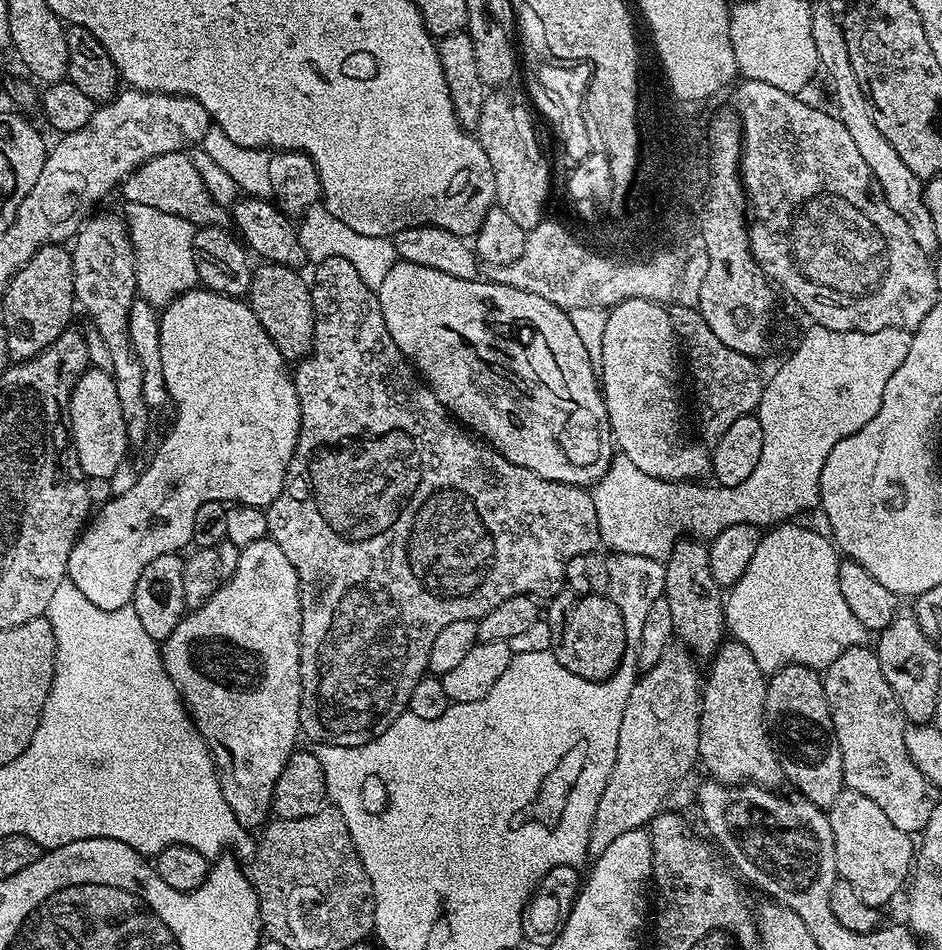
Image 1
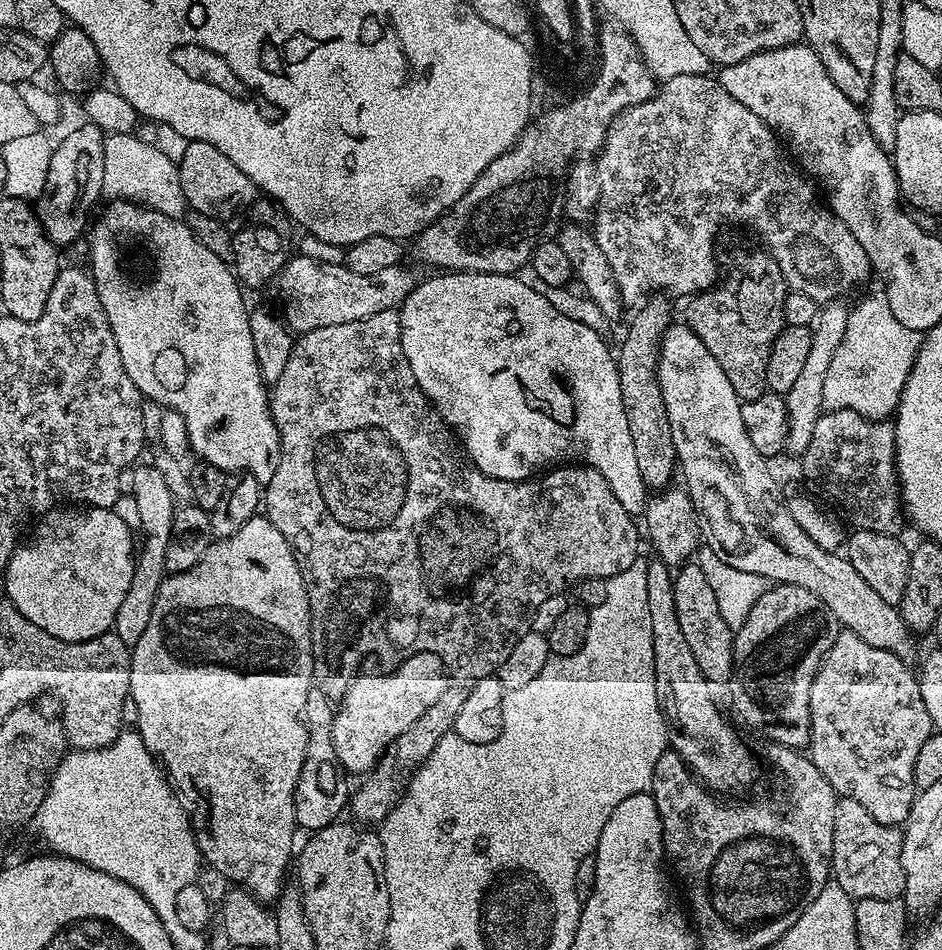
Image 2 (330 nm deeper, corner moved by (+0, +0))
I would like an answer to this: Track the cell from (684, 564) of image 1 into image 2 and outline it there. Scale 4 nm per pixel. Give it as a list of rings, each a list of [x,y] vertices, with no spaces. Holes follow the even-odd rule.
[[[653,294],[646,303],[631,313],[632,321],[628,324],[628,333],[620,344],[616,356],[616,368],[620,372],[622,386],[622,406],[626,410],[626,423],[630,426],[630,438],[634,438],[634,454],[638,461],[638,471],[642,473],[642,482],[649,490],[663,490],[673,483],[672,475],[677,475],[678,461],[674,438],[670,434],[670,414],[666,414],[666,402],[662,402],[662,390],[658,386],[656,364],[660,361],[660,343],[664,340],[666,330],[672,327],[673,301],[664,294]]]

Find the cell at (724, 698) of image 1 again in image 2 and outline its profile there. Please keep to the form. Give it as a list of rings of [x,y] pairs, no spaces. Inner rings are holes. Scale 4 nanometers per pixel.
[[[699,563],[682,564],[675,569],[672,585],[674,586],[674,610],[678,614],[678,626],[682,629],[682,635],[686,637],[691,652],[694,653],[694,662],[698,662],[698,670],[710,682],[724,679],[727,681],[732,675],[732,637],[734,630],[730,626],[726,626],[726,618],[722,618],[722,610],[718,610],[718,598],[714,598],[714,589],[710,587],[706,574],[700,568]]]

